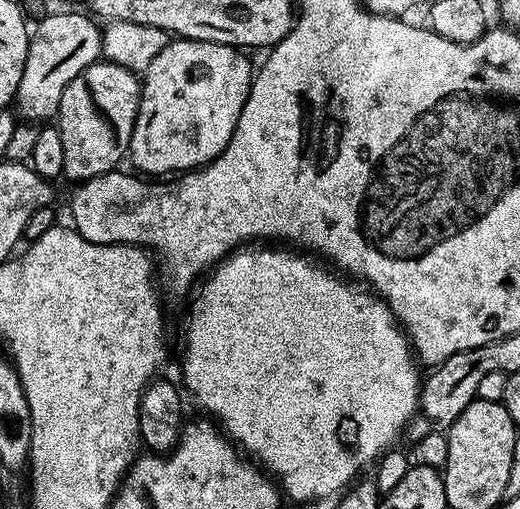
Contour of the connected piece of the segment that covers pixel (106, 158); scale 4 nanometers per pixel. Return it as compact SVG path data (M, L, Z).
M98 60L63 88L63 100L59 100L55 125L63 136L66 179L74 178L74 183L80 184L122 165L121 157L124 159L129 153L129 141L137 123L141 87L142 83L134 71L114 62Z

